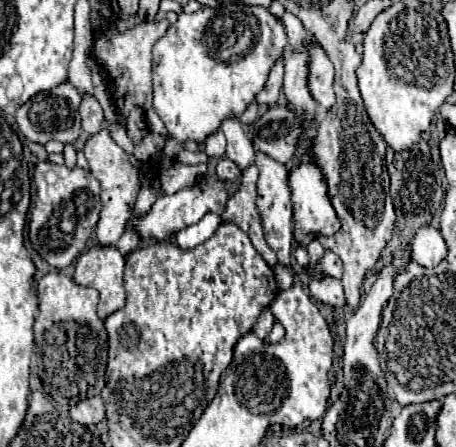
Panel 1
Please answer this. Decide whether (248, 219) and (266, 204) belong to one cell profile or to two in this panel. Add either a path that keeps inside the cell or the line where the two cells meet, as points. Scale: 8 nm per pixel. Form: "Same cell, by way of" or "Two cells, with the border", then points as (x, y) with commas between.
Two cells, with the border (255, 184), (257, 185), (256, 209), (261, 217), (263, 234), (269, 248), (275, 252), (278, 263)

